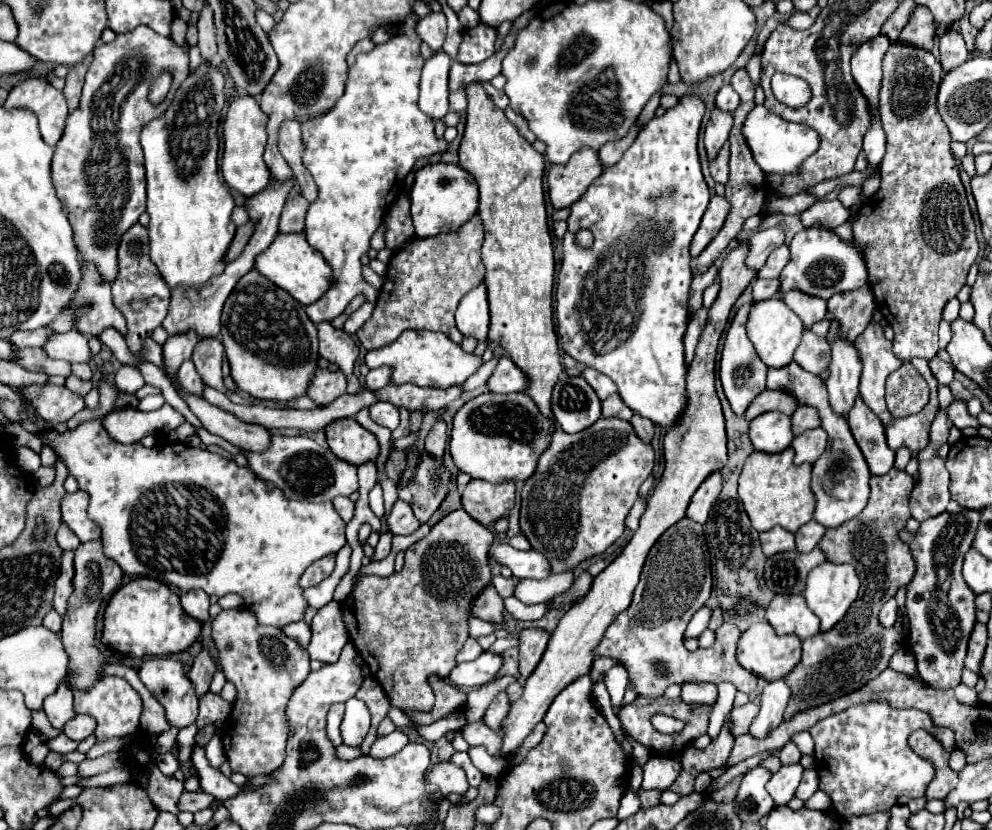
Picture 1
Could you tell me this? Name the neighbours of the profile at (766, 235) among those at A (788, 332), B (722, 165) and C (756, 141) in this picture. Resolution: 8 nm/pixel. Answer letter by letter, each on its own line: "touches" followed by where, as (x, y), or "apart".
A: apart
B: apart
C: apart

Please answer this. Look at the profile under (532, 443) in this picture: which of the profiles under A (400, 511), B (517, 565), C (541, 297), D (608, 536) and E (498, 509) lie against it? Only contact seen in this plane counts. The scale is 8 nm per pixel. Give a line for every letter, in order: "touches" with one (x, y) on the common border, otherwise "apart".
A: apart
B: apart
C: touches (537, 406)
D: touches (540, 455)
E: touches (492, 482)

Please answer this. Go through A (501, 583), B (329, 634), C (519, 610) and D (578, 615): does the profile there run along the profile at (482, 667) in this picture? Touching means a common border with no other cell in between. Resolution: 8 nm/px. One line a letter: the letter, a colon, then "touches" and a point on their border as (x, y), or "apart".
A: apart
B: apart
C: apart
D: apart

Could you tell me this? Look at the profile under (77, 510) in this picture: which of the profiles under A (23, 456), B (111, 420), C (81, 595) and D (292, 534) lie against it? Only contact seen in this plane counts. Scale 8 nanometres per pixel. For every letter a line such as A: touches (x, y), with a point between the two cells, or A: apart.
A: apart
B: apart
C: touches (90, 540)
D: touches (87, 511)

